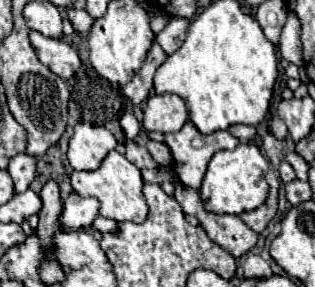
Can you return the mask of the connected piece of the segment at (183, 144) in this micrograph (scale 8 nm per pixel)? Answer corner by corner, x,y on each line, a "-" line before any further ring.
186,122
182,130
164,136
164,144
172,152
172,170
176,172
182,186
200,190
202,178
206,174
206,166
210,158
218,150
232,150
240,142
232,138
228,130
220,130
214,134
200,134
192,122

